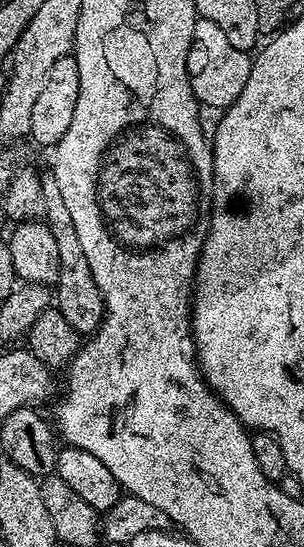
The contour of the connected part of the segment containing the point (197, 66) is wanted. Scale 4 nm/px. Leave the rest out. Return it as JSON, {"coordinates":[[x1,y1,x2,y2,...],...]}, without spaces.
{"coordinates":[[198,17,187,55,187,75,191,91,206,110,224,111,231,103,235,103,235,99,243,95,243,87,247,87,247,75,251,75,252,66,249,53,239,51,239,47,231,47,227,35,223,35,215,23]]}

